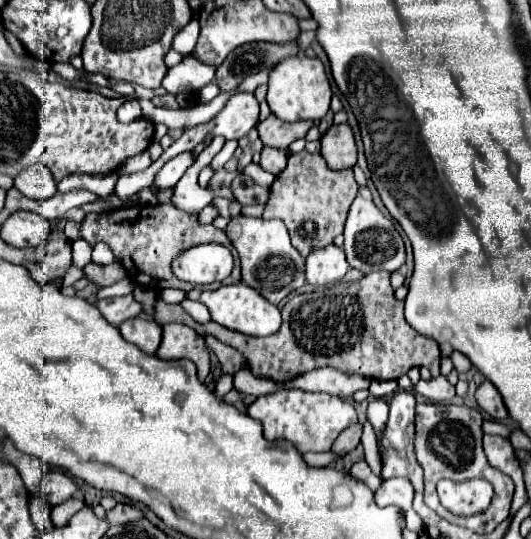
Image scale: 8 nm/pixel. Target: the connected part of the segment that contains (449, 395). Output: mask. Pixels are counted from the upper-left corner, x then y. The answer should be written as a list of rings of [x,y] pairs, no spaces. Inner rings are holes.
[[[406,375],[397,379],[397,383],[401,389],[406,389],[409,385],[409,391],[415,391],[415,393],[419,393],[425,399],[435,401],[435,403],[449,404],[456,396],[455,386],[451,385],[447,381],[447,377],[443,377],[443,375],[439,375],[439,377],[431,379],[431,381],[423,381],[421,379],[415,387],[413,387],[410,379],[408,382]]]

